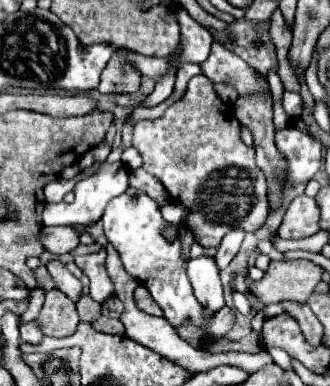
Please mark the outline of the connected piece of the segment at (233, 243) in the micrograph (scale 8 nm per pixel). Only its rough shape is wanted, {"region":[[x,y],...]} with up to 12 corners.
{"region":[[239,229],[221,241],[215,263],[223,271],[237,255],[245,233]]}

